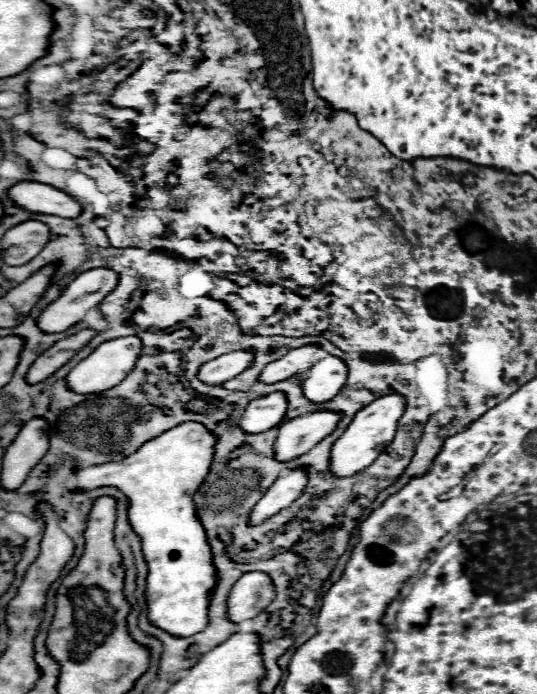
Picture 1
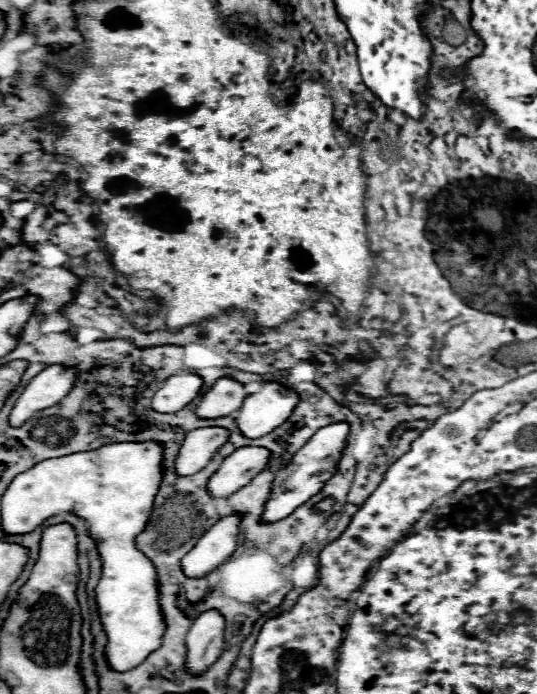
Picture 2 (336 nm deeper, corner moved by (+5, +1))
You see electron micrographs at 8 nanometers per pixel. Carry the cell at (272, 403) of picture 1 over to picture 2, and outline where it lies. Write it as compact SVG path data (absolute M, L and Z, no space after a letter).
M197 428L185 434L185 440L175 458L175 472L179 476L191 476L207 466L219 446L227 442L229 432L225 428Z

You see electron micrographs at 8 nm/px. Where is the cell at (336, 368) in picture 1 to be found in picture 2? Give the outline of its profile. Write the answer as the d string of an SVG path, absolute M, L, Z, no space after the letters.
M265 382L263 388L255 394L249 394L243 400L235 424L245 438L261 438L281 426L293 408L297 406L299 396L279 382Z

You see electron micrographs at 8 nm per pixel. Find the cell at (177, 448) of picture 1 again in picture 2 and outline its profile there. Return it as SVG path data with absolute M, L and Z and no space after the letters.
M123 442L123 444L105 444L91 452L77 452L61 458L49 458L17 474L7 490L1 496L1 530L7 536L29 534L37 526L41 526L47 518L57 516L61 512L71 512L83 518L89 526L89 536L95 540L99 556L101 556L101 578L95 588L95 602L99 608L99 618L103 630L107 634L105 660L111 670L127 672L139 666L153 650L161 646L161 636L165 632L163 614L159 608L159 592L157 592L157 574L155 566L143 556L135 546L135 536L143 532L151 510L153 500L159 490L159 482L163 476L163 446L157 442Z

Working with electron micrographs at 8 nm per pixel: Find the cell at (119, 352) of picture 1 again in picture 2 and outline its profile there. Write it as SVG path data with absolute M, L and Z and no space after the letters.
M49 366L39 372L23 390L9 414L9 426L17 428L35 412L41 412L63 400L77 380L77 372L65 366Z

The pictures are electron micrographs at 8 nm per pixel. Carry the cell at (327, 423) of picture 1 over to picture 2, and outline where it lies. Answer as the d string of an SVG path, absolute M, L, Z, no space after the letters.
M239 448L229 454L217 472L209 478L207 490L213 498L227 498L249 484L263 468L267 468L269 452L265 448Z

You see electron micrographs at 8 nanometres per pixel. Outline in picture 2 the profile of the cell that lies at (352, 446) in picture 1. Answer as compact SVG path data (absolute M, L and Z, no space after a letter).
M335 422L331 426L323 426L323 430L317 430L309 438L309 442L291 458L291 462L283 470L277 472L277 476L273 480L271 494L265 502L265 510L261 514L263 524L271 524L271 522L287 518L295 508L305 504L311 496L315 496L323 488L323 484L337 470L337 462L341 458L343 448L345 448L347 434L349 434L349 426L345 422Z

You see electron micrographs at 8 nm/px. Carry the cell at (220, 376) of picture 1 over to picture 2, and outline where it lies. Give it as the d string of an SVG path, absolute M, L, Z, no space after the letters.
M181 372L167 378L151 400L151 408L161 414L173 414L185 408L201 390L203 380L197 374Z

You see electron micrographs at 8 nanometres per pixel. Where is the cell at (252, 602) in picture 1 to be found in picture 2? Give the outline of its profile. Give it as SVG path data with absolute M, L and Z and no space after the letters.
M215 610L203 612L193 620L185 642L187 644L185 670L189 674L195 676L205 674L211 668L211 664L221 656L223 628L225 628L225 620Z

